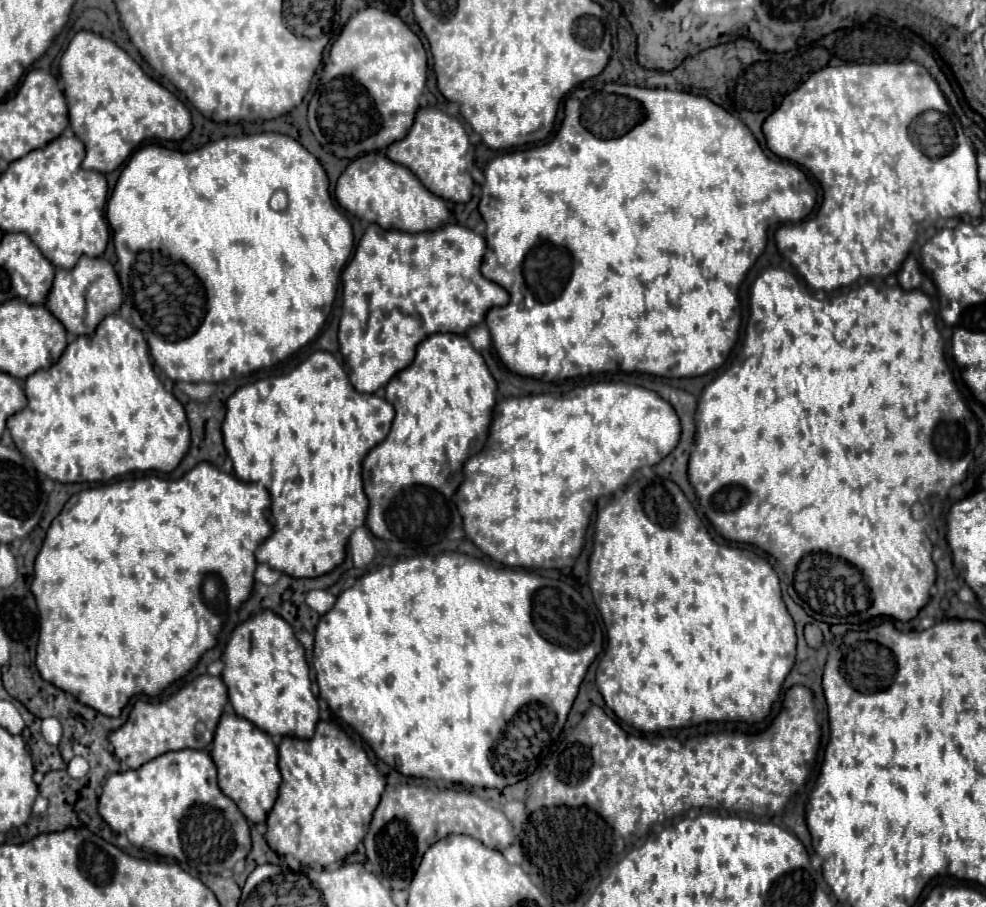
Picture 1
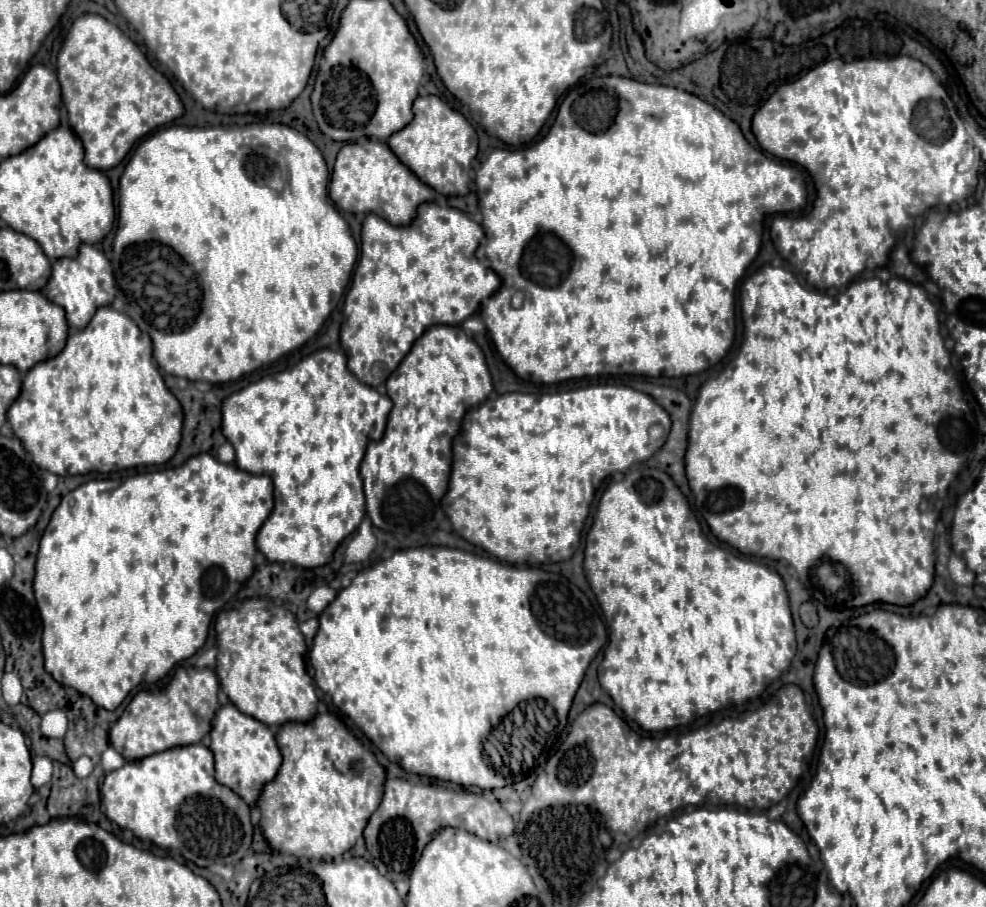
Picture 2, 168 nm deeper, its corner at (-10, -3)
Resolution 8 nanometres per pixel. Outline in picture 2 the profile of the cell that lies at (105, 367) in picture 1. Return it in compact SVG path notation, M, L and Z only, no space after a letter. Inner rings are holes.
M112 306L98 308L86 328L74 334L70 332L60 354L38 362L22 374L20 396L10 404L6 416L14 436L18 436L34 462L58 476L88 472L110 474L140 464L164 464L180 444L184 420L178 400L166 388L152 358L150 336L140 332L130 316Z

